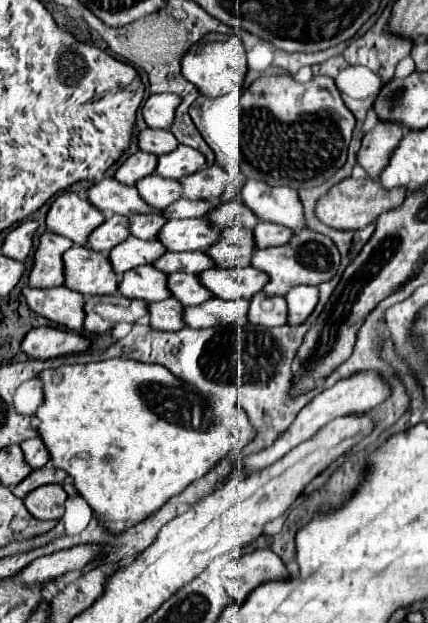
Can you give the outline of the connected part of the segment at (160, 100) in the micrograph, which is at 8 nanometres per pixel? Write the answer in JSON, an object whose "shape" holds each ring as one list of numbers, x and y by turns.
{"shape":[[161,93,161,95,149,95,149,99,141,107,141,115,149,127,159,127,159,129,169,129,173,123,173,113,175,107,181,103,181,97,171,95,171,93]]}

